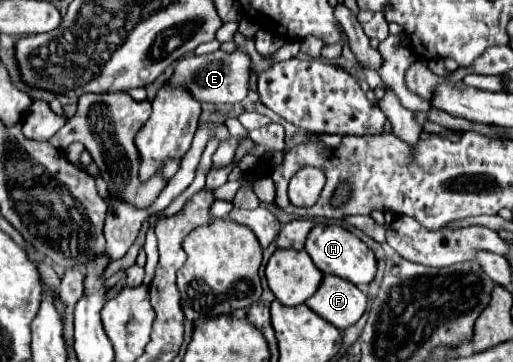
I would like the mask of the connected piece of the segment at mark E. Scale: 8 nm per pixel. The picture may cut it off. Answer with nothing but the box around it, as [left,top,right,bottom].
[169,50,251,104]

